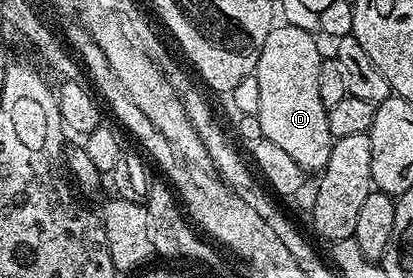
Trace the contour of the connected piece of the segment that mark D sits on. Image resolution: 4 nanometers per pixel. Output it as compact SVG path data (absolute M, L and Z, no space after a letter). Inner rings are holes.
M286 23L274 24L269 30L267 39L263 39L257 50L257 68L255 76L259 83L259 111L255 124L261 128L260 136L266 141L275 143L275 147L283 147L291 159L295 159L306 171L320 171L325 168L329 158L331 138L327 127L327 110L319 97L319 73L323 62L321 49L317 46L316 36L307 30Z

